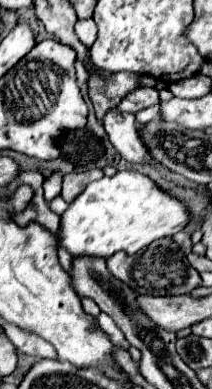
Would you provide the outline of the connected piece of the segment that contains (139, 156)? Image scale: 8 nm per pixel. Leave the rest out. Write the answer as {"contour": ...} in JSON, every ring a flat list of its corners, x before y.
{"contour":[[112,109,104,117,104,129,110,137,114,149,132,165,150,163,150,151,146,149,144,141,140,139,136,119,132,113,120,113]]}

